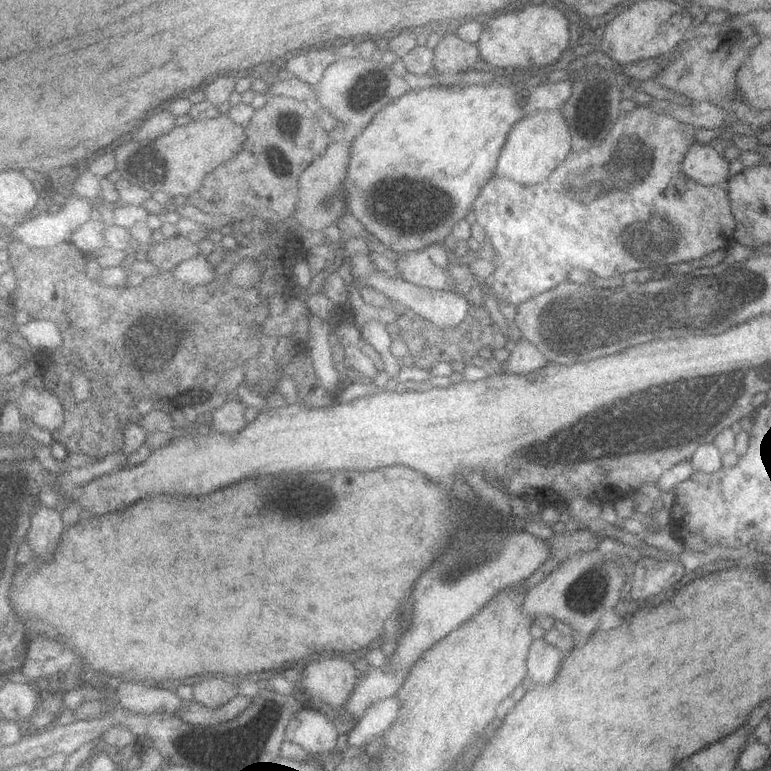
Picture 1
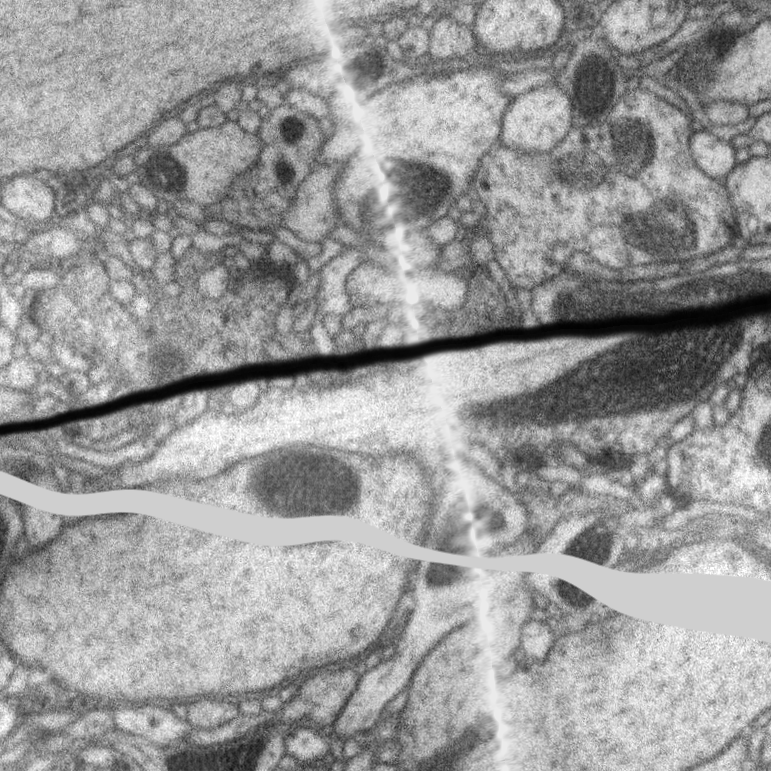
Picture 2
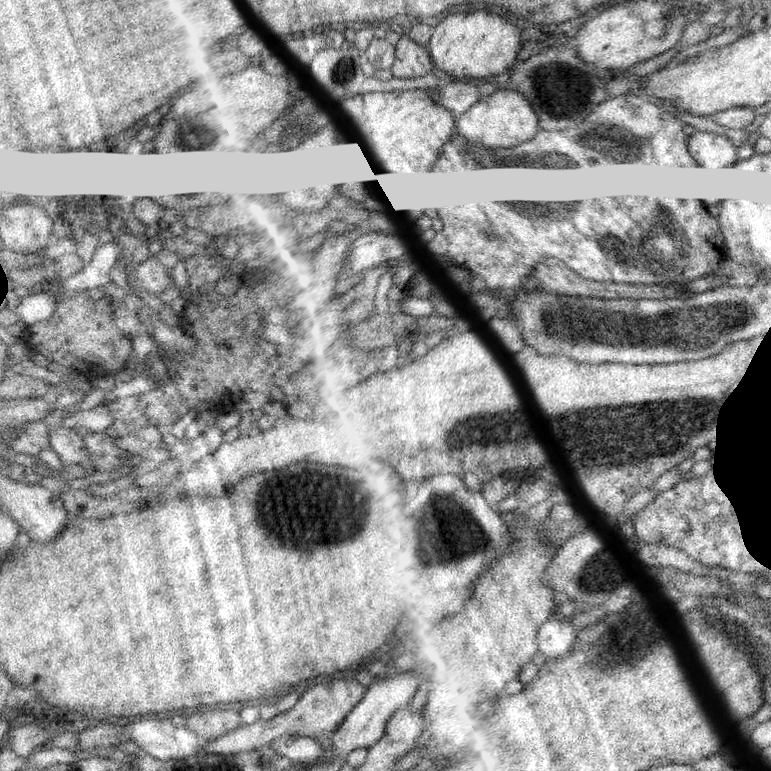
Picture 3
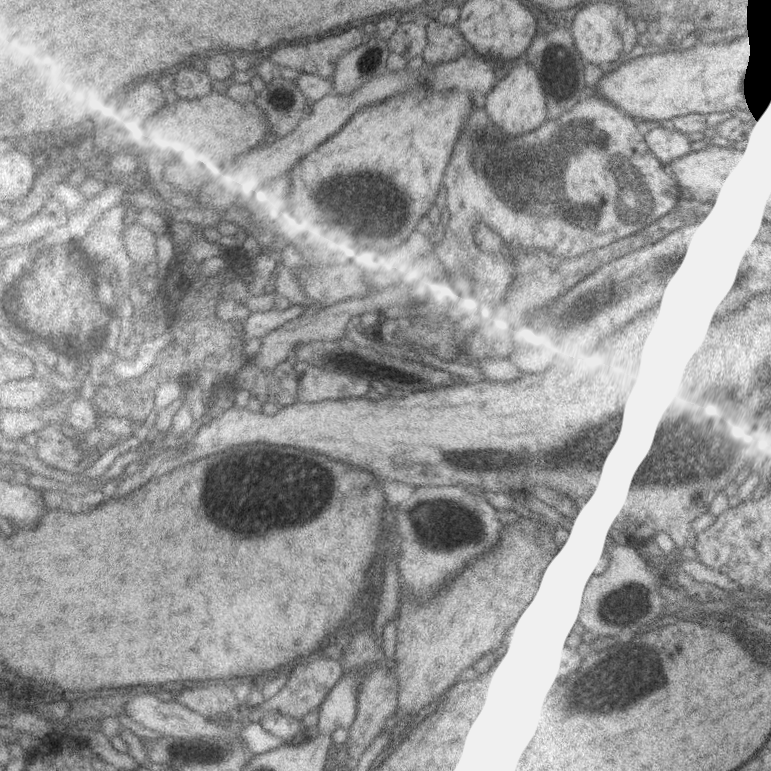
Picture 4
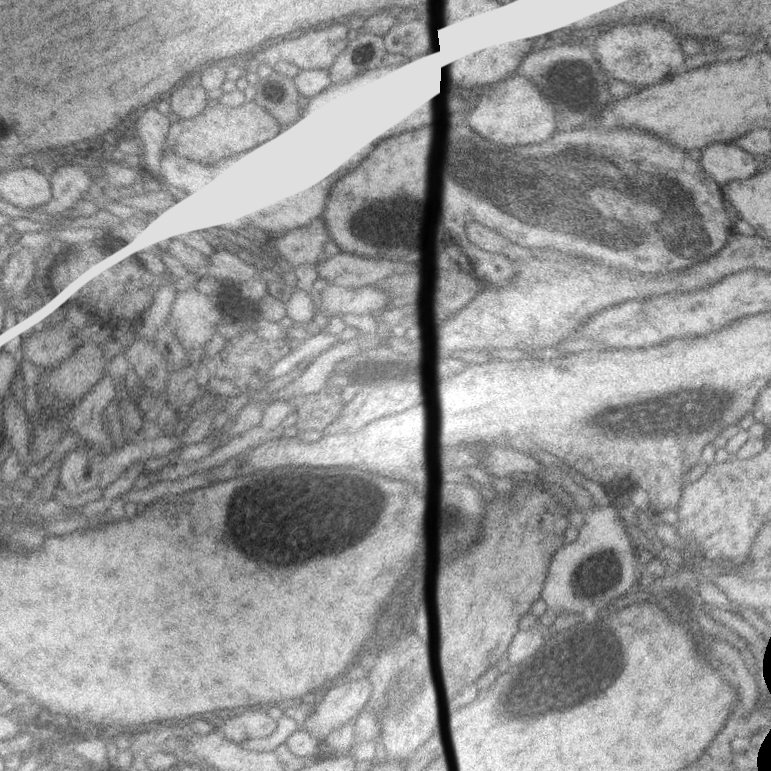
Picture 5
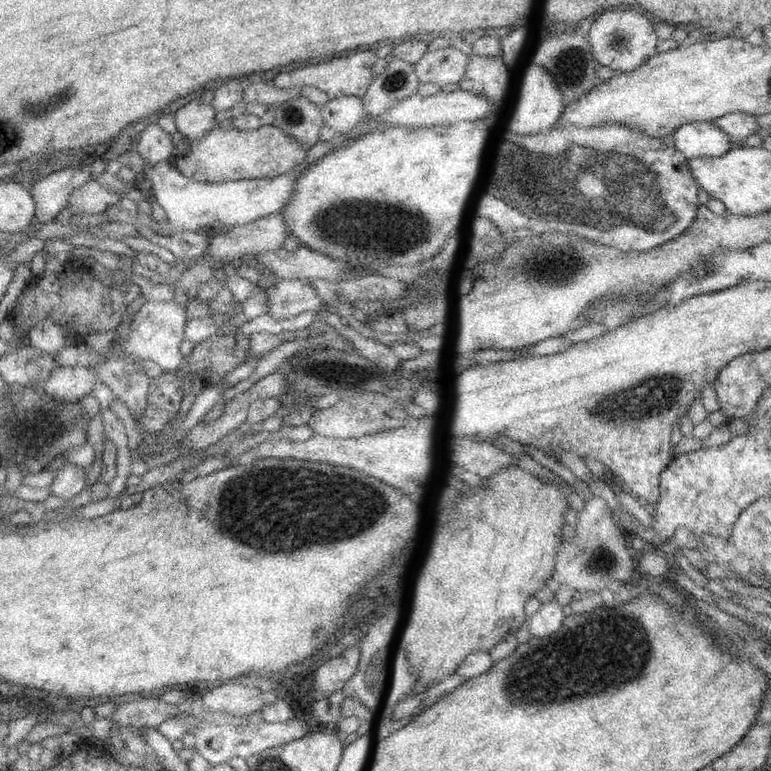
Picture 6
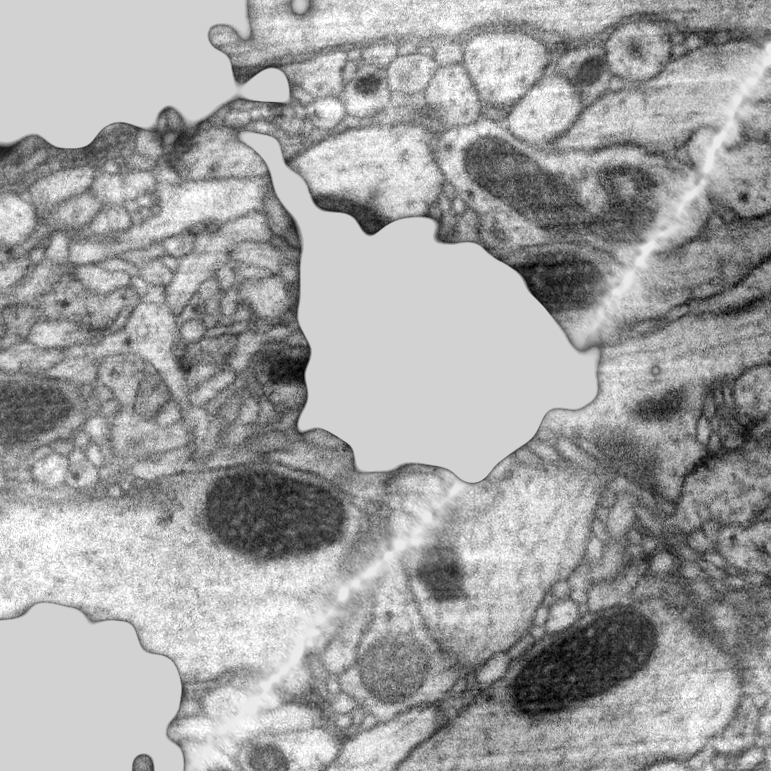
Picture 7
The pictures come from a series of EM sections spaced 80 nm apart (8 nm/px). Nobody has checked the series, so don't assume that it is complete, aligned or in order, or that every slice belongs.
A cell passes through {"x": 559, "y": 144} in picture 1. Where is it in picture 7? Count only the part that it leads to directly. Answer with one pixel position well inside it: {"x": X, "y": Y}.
{"x": 551, "y": 106}

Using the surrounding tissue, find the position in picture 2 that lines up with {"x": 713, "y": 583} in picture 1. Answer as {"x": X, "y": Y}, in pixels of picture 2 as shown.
{"x": 709, "y": 547}

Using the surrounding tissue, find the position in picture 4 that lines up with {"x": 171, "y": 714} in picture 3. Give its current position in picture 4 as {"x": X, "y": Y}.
{"x": 158, "y": 688}

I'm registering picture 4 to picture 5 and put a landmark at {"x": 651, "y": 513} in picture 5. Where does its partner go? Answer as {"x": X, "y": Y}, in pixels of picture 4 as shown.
{"x": 673, "y": 553}

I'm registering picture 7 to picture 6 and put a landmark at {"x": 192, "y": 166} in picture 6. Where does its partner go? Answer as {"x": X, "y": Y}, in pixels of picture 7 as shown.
{"x": 186, "y": 165}

